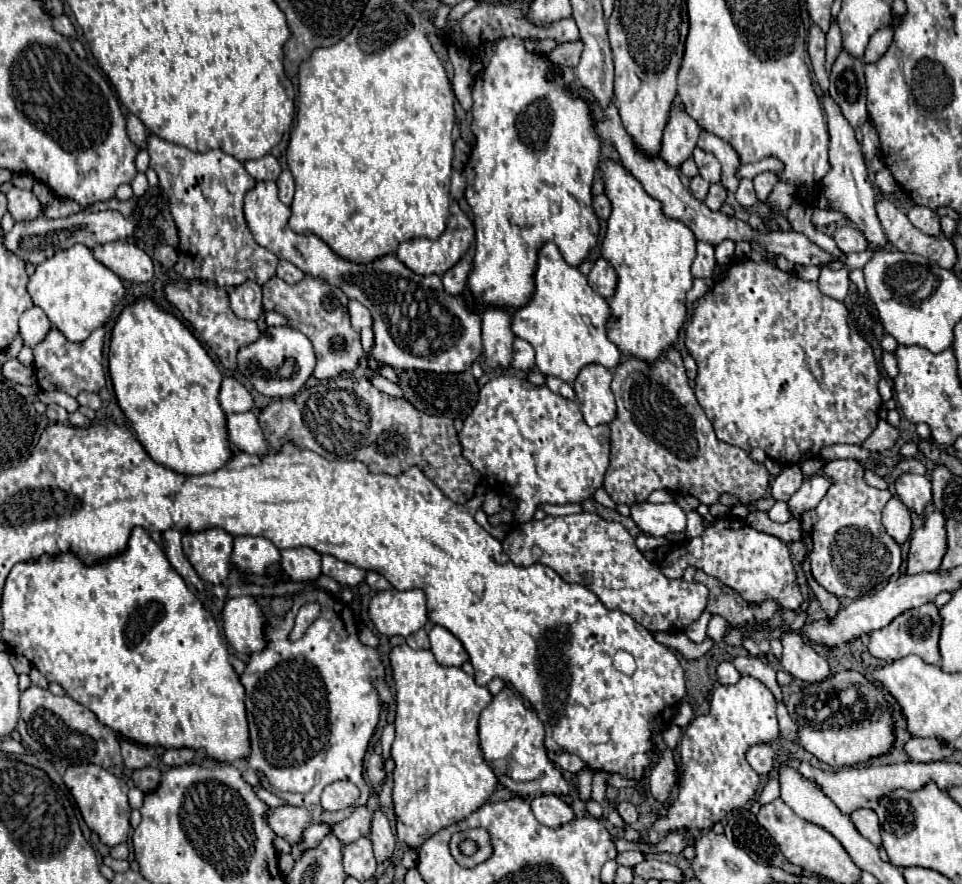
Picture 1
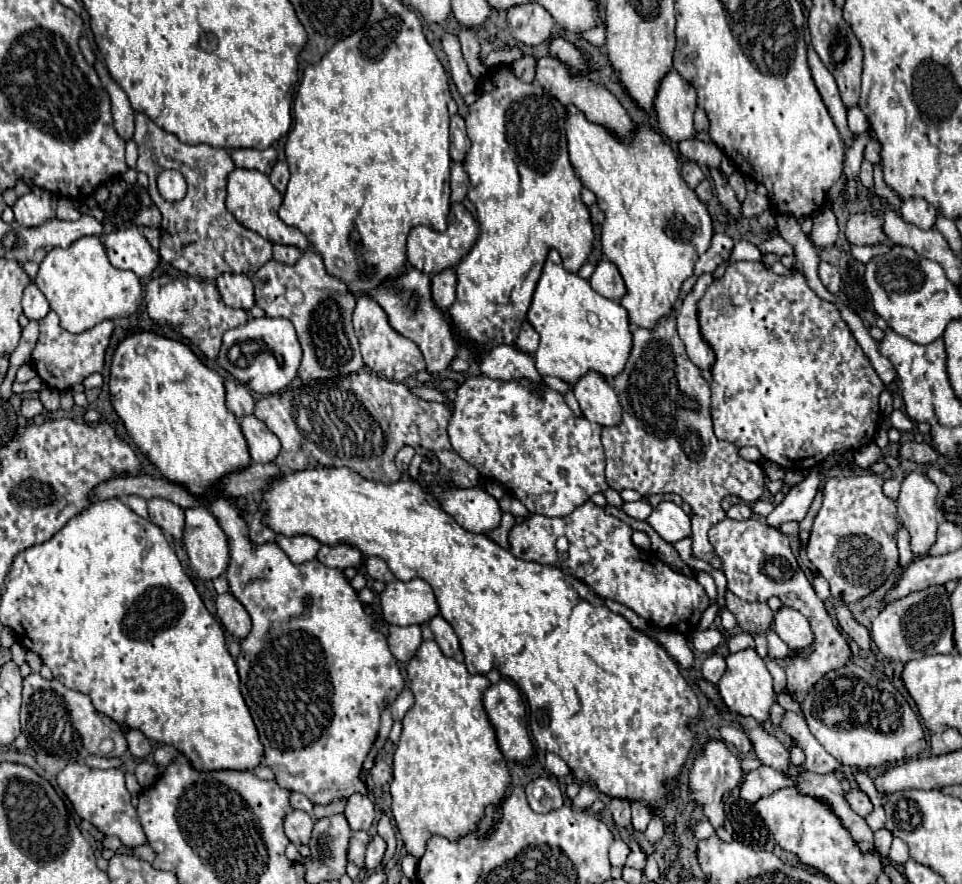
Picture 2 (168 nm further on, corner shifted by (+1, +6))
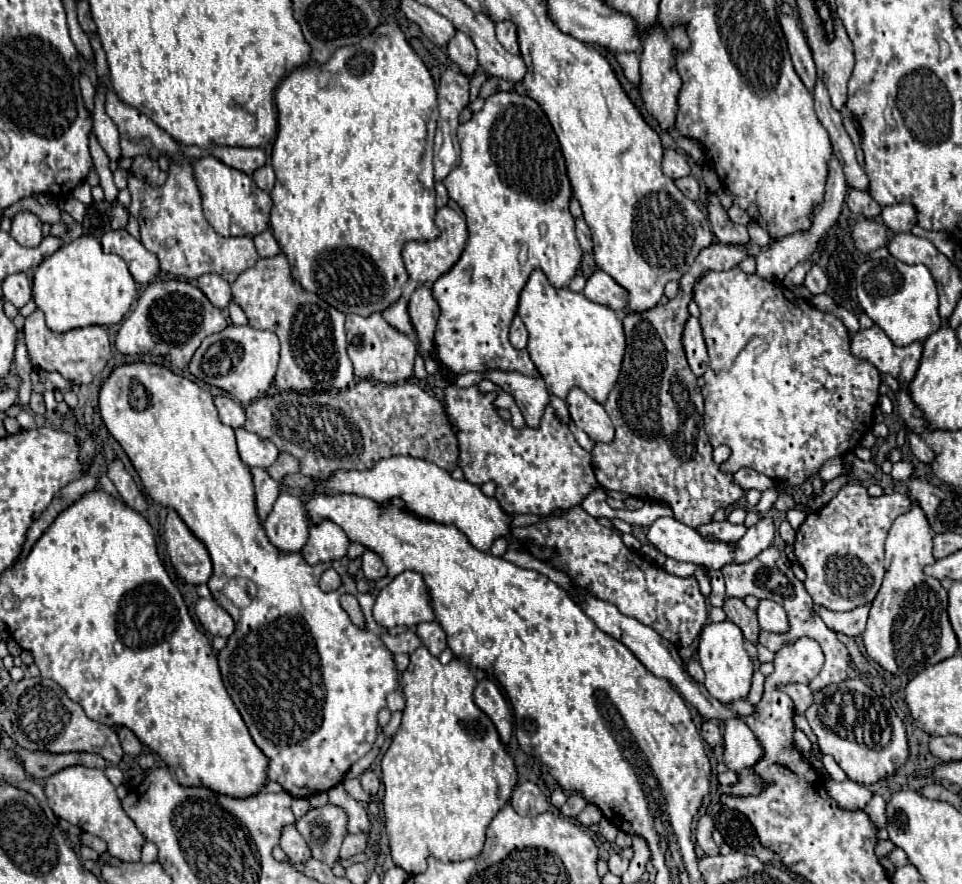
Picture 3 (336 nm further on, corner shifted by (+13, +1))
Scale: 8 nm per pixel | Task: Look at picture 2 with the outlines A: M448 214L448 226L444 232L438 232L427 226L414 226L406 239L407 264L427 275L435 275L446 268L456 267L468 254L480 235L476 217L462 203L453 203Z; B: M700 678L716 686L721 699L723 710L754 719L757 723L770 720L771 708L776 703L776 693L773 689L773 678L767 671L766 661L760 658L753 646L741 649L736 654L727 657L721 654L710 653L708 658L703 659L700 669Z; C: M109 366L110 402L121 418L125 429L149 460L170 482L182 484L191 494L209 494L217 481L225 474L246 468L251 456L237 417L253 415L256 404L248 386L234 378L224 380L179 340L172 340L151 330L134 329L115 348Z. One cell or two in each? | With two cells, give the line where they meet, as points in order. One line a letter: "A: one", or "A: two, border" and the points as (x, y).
A: one
B: two, border (726, 657), (726, 667), (716, 685)
C: two, border (224, 380), (225, 404), (236, 417)

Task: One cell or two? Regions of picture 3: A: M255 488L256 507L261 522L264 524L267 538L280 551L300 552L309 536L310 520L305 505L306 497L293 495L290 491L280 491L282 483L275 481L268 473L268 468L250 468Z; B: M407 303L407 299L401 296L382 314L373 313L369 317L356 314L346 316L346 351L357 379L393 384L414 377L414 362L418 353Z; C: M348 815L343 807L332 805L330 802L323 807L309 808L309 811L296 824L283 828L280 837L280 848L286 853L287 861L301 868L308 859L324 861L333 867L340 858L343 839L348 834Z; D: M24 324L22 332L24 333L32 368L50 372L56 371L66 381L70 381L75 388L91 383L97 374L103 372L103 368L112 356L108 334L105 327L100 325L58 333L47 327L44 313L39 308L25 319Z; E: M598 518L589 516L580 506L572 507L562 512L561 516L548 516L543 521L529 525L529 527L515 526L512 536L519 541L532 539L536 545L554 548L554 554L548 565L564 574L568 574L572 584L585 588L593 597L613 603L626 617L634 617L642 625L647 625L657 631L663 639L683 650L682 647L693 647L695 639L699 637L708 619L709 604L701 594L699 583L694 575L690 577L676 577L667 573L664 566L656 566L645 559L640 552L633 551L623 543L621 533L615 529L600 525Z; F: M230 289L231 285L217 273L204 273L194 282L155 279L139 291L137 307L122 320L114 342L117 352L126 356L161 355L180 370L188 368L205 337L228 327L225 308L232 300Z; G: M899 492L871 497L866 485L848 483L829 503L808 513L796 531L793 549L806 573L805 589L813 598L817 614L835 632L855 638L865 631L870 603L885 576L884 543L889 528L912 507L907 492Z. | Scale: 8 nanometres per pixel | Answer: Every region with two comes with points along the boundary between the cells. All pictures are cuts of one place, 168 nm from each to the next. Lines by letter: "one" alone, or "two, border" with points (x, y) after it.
A: two, border (279, 492), (272, 507), (263, 522)
B: two, border (382, 314), (391, 325), (412, 337)
C: two, border (296, 824), (296, 830), (306, 842), (312, 857)
D: one
E: one
F: two, border (194, 282), (210, 302), (224, 310)
G: two, border (869, 604), (861, 604), (845, 611), (830, 610), (820, 605), (814, 606)

